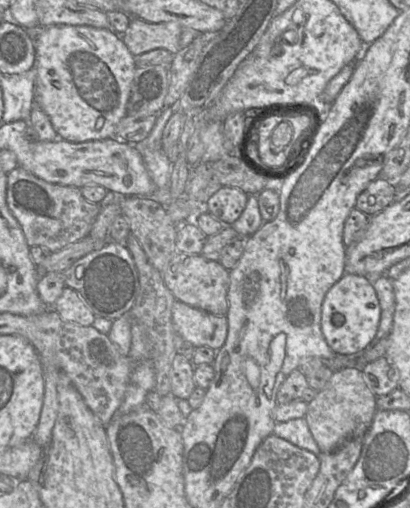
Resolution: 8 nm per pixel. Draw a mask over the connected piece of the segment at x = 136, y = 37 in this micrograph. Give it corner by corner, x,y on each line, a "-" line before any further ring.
132,17
121,38
134,57
154,49
166,49
174,55
181,49
181,31
173,22
149,23

